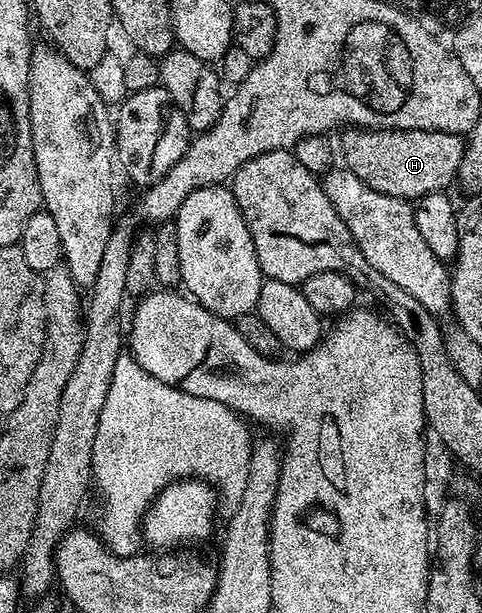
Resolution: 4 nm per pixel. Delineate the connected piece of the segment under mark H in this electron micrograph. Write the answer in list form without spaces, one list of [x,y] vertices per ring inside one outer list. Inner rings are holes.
[[[347,127],[342,130],[343,153],[341,149],[341,161],[346,168],[361,179],[373,191],[381,191],[390,197],[402,197],[404,201],[411,203],[420,197],[430,193],[444,192],[447,184],[454,182],[459,175],[461,159],[463,158],[464,138],[458,133],[442,133],[441,131],[429,131],[428,129],[360,129]]]

